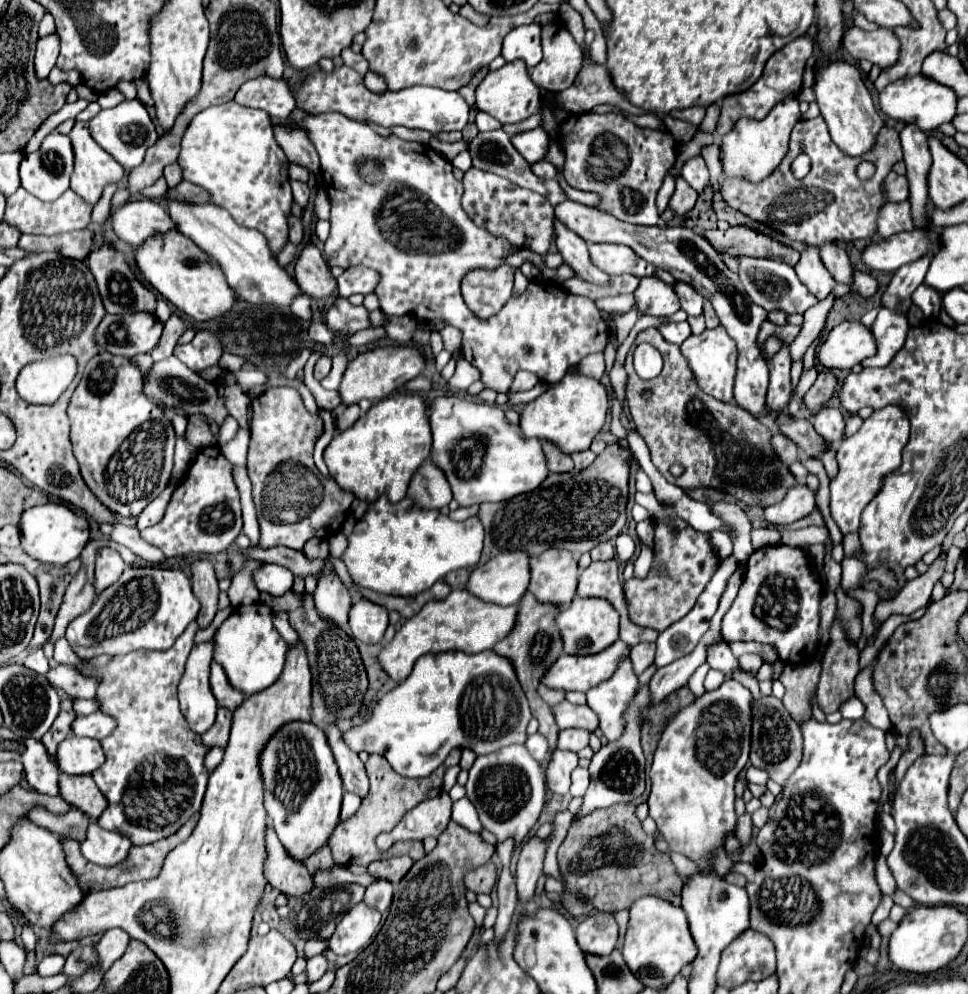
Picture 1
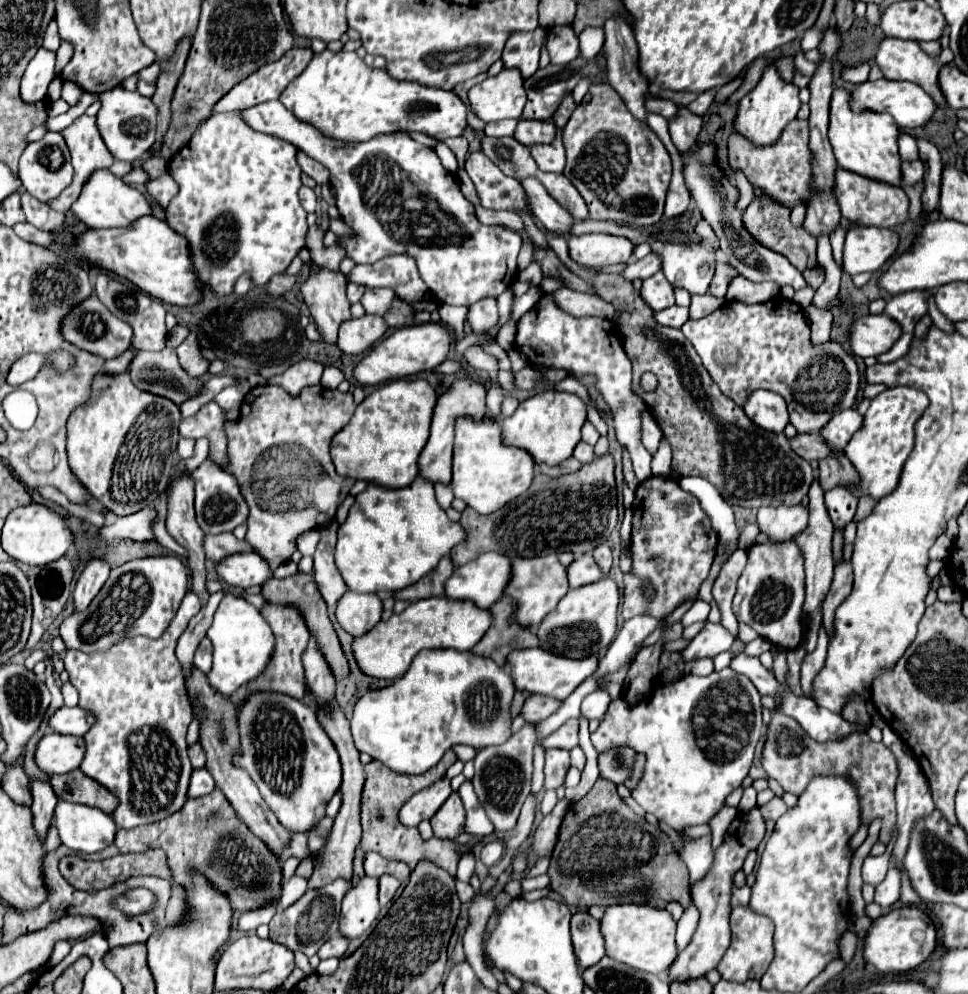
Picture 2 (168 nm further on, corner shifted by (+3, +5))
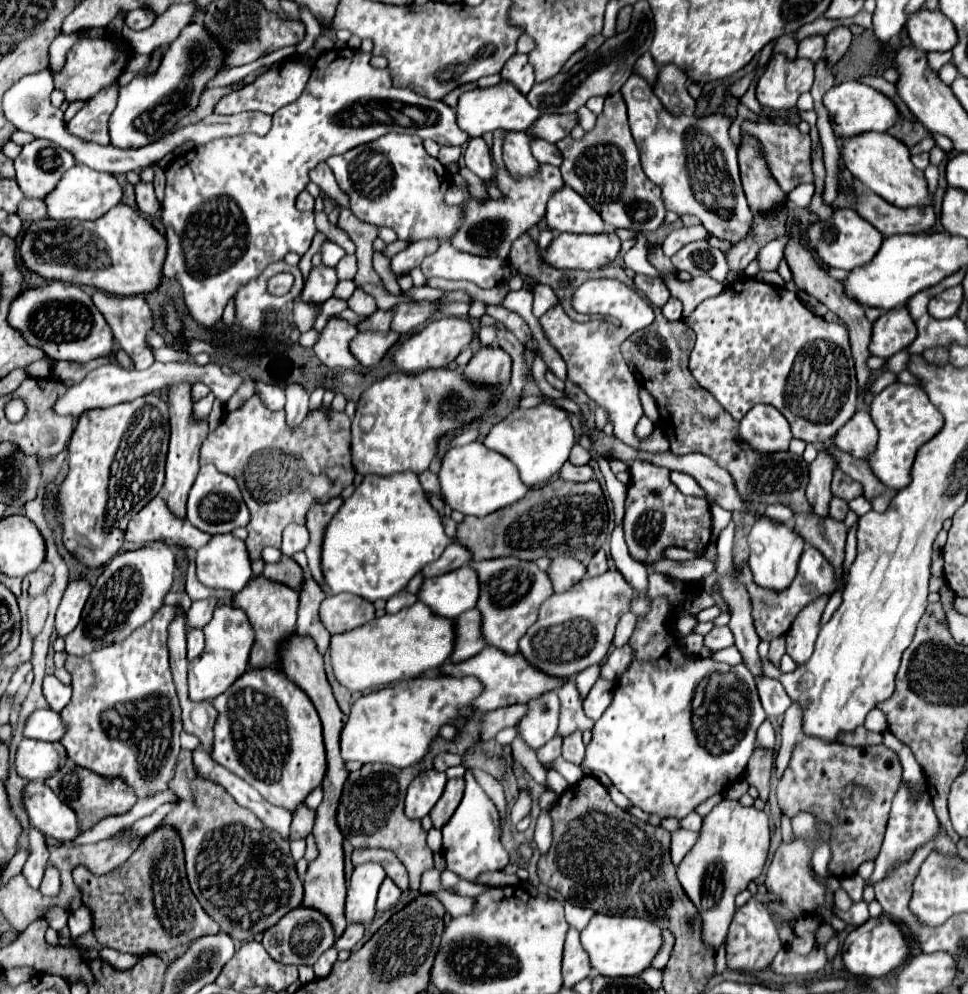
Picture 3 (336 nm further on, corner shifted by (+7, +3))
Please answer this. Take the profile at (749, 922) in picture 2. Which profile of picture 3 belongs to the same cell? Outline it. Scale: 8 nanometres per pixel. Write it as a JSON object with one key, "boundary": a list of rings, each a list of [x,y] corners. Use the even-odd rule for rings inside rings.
{"boundary":[[[751,898],[743,908],[737,908],[727,934],[727,966],[731,970],[739,970],[739,968],[763,970],[771,964],[771,960],[781,948],[783,944],[779,940],[779,932],[763,902],[759,902],[757,898]]]}

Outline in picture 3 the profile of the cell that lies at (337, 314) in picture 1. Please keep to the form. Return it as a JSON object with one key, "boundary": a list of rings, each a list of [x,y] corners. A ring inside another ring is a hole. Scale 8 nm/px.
{"boundary":[[[393,330],[359,332],[357,338],[353,338],[353,342],[351,342],[351,352],[363,366],[375,366],[385,358],[389,348],[395,346],[399,338],[401,338],[401,334],[397,334]]]}

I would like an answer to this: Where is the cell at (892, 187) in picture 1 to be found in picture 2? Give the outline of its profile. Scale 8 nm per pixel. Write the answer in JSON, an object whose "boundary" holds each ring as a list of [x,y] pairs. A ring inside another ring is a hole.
{"boundary":[[[913,160],[913,162],[903,162],[901,164],[901,188],[905,188],[907,184],[917,184],[923,178],[923,162],[921,160]]]}

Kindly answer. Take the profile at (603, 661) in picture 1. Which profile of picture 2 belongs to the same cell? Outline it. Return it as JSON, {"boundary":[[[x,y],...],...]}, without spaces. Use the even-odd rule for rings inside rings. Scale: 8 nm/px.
{"boundary":[[[527,648],[527,650],[515,650],[507,658],[511,666],[511,676],[517,686],[517,690],[529,690],[533,694],[547,694],[559,700],[565,700],[581,682],[585,682],[599,664],[597,654],[593,658],[581,658],[581,660],[571,660],[571,658],[557,658],[555,654],[547,654],[547,650],[541,648]]]}

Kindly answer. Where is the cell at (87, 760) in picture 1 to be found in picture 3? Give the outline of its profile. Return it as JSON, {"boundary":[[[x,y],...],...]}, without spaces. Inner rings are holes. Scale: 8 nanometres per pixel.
{"boundary":[[[21,740],[15,752],[15,770],[27,780],[47,780],[67,760],[65,748],[59,742]]]}

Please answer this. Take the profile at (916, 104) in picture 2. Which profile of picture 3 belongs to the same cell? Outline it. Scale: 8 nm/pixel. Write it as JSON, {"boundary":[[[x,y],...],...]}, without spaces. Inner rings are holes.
{"boundary":[[[863,82],[835,84],[831,90],[825,92],[823,106],[829,112],[829,120],[831,120],[831,128],[833,128],[835,138],[849,138],[855,134],[871,132],[871,130],[873,132],[887,132],[899,120],[899,112],[895,108],[895,104],[885,94],[869,88]]]}

